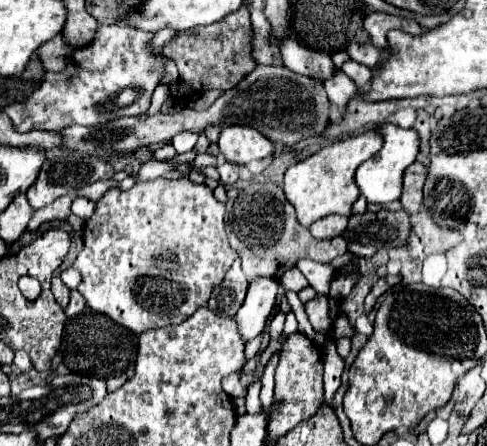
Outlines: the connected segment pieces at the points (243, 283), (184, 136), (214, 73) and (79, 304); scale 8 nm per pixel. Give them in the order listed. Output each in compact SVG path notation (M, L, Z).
M236 260L232 268L226 272L226 278L212 288L208 308L220 316L234 316L244 302L246 288L248 288L248 280L242 274L240 262Z
M180 132L172 138L172 146L176 150L176 154L184 154L188 150L192 150L198 142L198 134L192 134L192 132Z
M242 6L242 10L238 10L238 14L230 14L230 18L226 18L226 22L216 22L214 26L198 26L194 30L186 30L186 32L178 32L176 38L168 44L164 44L162 52L172 58L180 70L180 78L186 80L194 92L200 90L230 90L232 86L236 86L250 70L254 70L254 62L250 62L250 14L248 14L248 6Z
M72 290L72 292L70 292L70 304L68 304L68 308L66 308L66 314L68 314L68 316L76 316L76 314L80 314L80 312L84 310L84 306L86 306L84 296L82 296L78 290Z

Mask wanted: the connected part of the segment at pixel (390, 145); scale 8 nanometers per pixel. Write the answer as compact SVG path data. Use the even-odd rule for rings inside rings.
M378 124L378 132L384 140L382 144L382 150L378 152L378 156L374 158L368 158L366 162L362 162L356 170L356 184L362 192L362 196L368 200L368 202L374 202L374 204L388 204L388 202L394 202L400 198L402 194L402 174L404 170L416 160L418 152L420 152L420 136L414 128L410 130L404 130L396 124Z

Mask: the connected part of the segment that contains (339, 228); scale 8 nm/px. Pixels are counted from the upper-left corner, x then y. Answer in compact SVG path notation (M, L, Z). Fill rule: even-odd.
M330 216L330 218L322 218L318 222L314 222L314 226L310 228L310 234L316 240L324 240L324 238L334 238L340 236L346 230L348 220L346 218L338 218L338 216Z

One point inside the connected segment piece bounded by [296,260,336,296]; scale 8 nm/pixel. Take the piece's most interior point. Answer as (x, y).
(319, 275)

